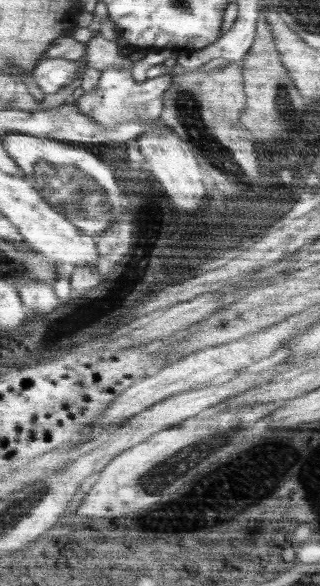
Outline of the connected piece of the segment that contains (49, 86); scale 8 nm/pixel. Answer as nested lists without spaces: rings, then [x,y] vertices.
[[[42,58],[33,70],[34,80],[44,95],[56,94],[61,88],[80,78],[78,62],[63,58]]]

